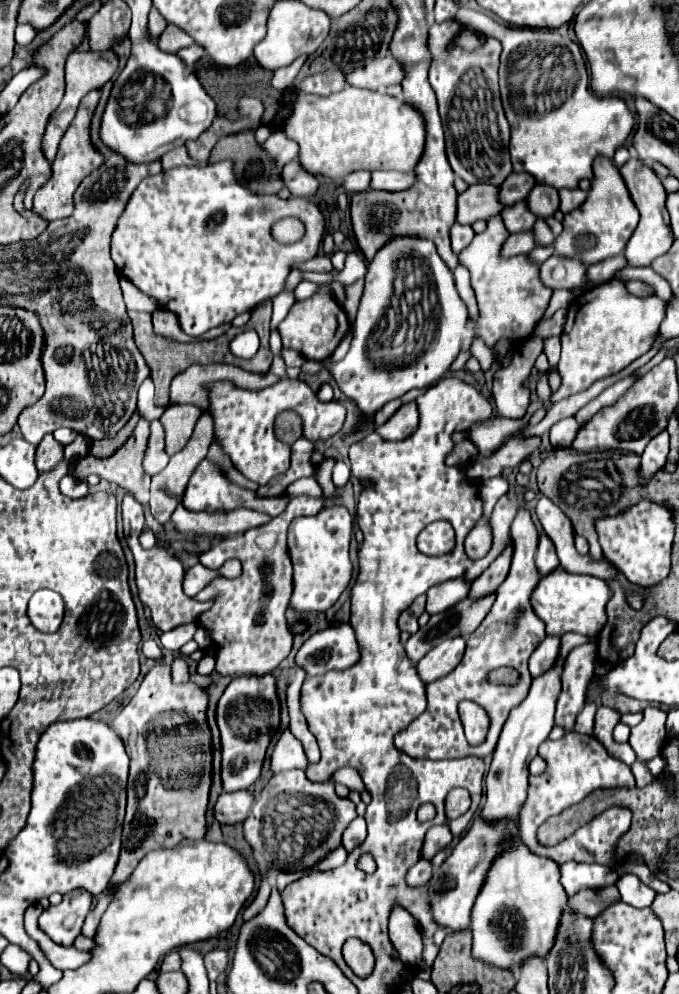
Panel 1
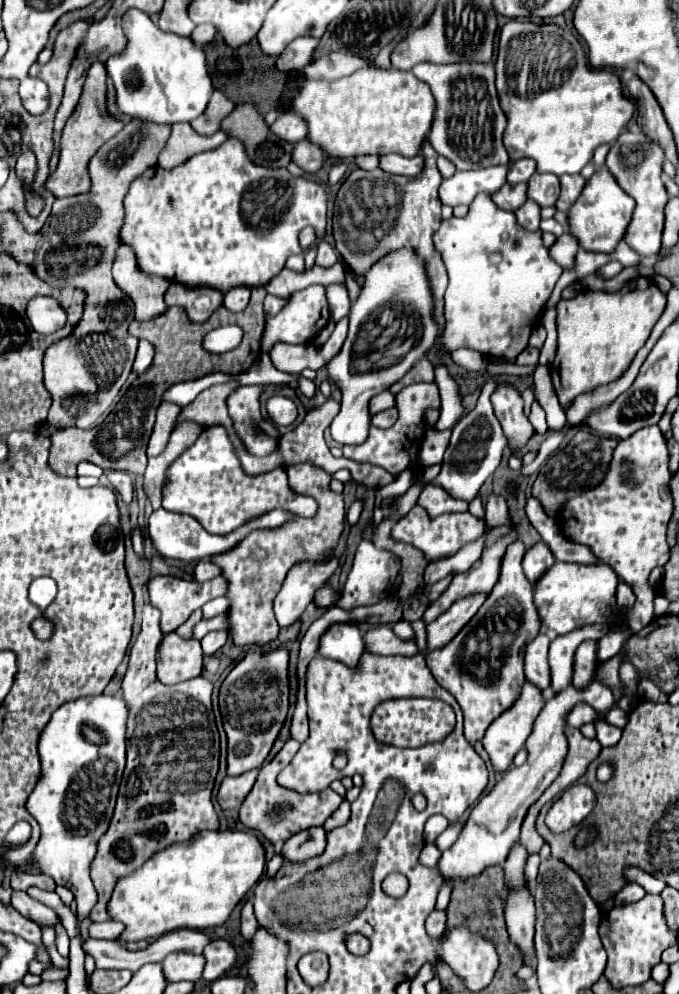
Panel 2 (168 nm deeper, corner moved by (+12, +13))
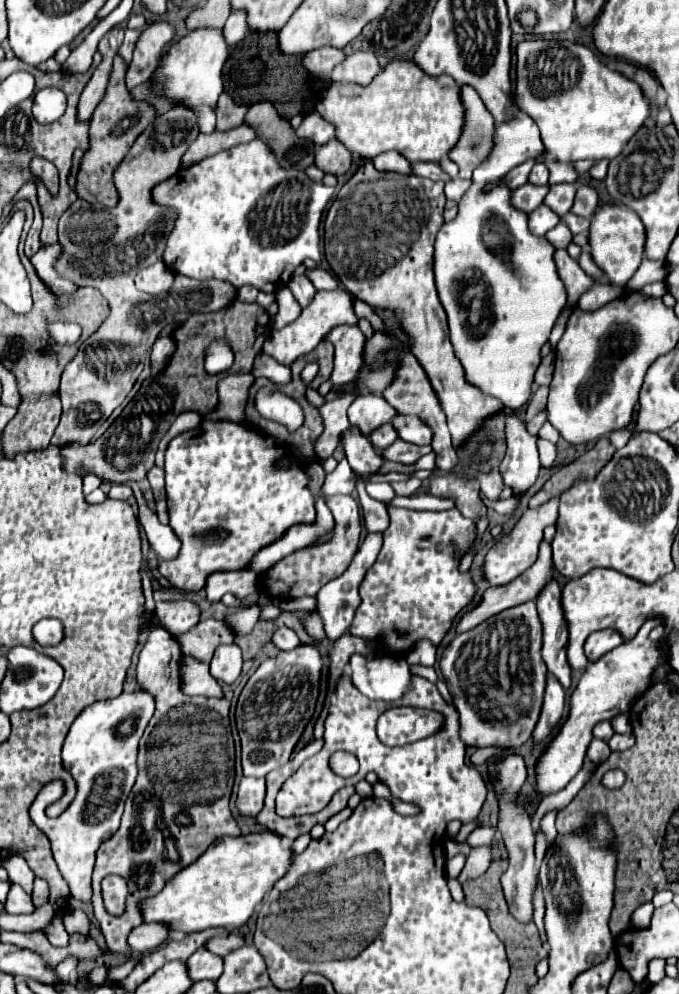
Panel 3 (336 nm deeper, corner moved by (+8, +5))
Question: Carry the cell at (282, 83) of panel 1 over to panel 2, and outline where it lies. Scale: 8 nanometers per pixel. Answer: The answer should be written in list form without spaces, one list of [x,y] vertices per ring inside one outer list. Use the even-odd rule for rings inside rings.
[[[298,37],[278,57],[276,67],[280,71],[300,71],[300,69],[304,69],[306,65],[310,65],[314,61],[316,49],[318,49],[318,39]]]

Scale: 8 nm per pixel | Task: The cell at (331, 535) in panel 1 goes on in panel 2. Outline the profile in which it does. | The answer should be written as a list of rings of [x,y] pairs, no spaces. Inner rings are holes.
[[[330,559],[330,563],[302,563],[292,567],[288,573],[282,591],[274,601],[274,613],[280,627],[290,627],[300,619],[304,609],[312,603],[314,591],[320,583],[330,579],[338,569],[338,559]]]

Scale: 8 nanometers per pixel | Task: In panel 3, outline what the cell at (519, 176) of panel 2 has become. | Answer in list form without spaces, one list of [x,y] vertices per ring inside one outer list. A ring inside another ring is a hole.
[[[536,163],[534,169],[530,171],[528,181],[532,185],[548,185],[548,169],[546,169],[546,165],[544,163]]]

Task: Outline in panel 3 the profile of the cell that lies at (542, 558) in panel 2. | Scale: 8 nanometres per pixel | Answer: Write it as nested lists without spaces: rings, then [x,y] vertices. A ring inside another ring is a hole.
[[[550,579],[536,597],[538,615],[544,627],[544,643],[542,643],[542,659],[552,675],[562,683],[564,689],[570,687],[572,671],[566,663],[566,621],[562,619],[560,605],[560,585],[556,579]]]

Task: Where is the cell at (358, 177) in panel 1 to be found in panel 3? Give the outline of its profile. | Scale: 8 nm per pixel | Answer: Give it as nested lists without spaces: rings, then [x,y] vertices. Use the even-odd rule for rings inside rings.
[[[398,151],[382,153],[382,155],[374,157],[372,163],[382,173],[402,173],[402,175],[410,173],[410,163],[402,155],[398,155]]]

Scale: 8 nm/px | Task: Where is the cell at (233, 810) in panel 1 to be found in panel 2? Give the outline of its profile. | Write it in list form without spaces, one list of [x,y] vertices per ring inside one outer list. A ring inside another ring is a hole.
[[[248,771],[236,777],[226,777],[220,791],[218,791],[218,803],[222,809],[236,809],[242,805],[250,789],[254,787],[258,771]]]

